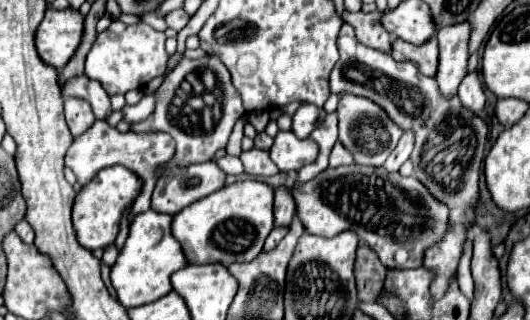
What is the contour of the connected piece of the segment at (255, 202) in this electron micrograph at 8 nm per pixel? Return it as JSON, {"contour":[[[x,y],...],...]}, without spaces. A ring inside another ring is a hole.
{"contour":[[[245,179],[187,205],[173,217],[171,233],[181,243],[187,265],[221,263],[229,267],[231,263],[253,261],[261,253],[271,233],[271,209],[273,189],[267,183]]]}

